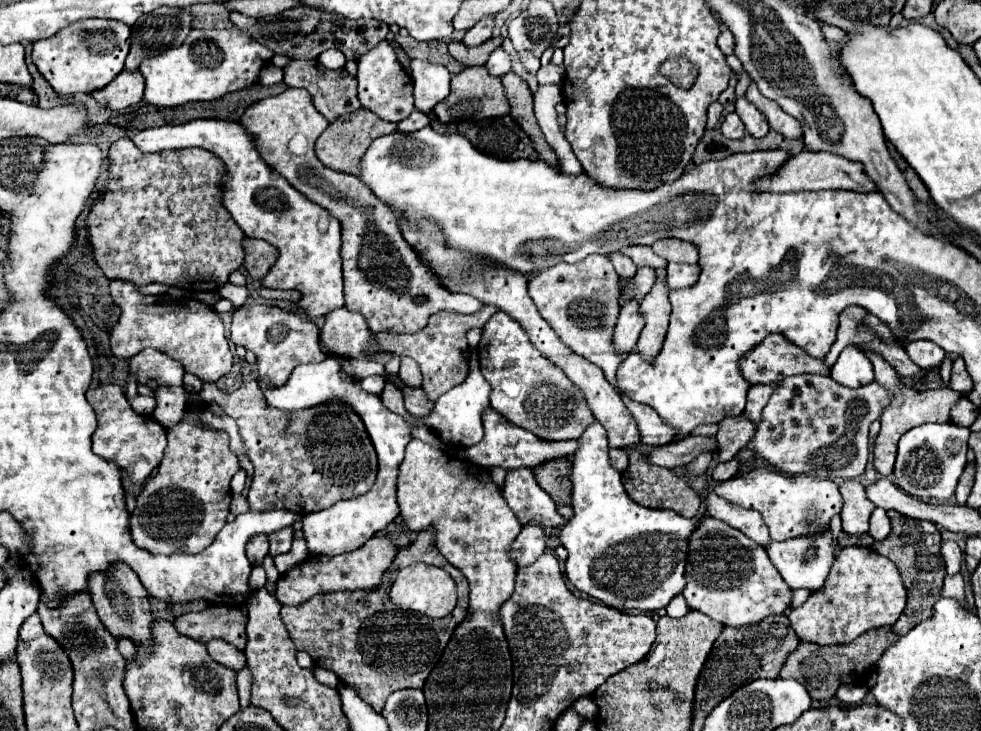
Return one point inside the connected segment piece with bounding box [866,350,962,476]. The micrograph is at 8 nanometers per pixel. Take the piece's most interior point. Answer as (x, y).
(909, 408)

